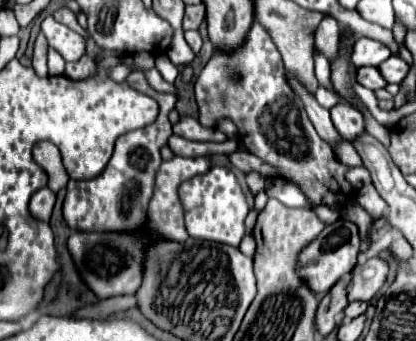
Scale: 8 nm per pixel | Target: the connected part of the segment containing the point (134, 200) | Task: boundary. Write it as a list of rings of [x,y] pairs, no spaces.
[[[133,71],[125,83],[129,87],[153,97],[161,109],[159,117],[153,125],[147,125],[143,129],[135,129],[131,133],[121,135],[115,143],[113,157],[101,175],[87,179],[87,181],[71,179],[67,183],[63,217],[71,229],[77,229],[77,231],[135,231],[135,227],[145,223],[145,209],[147,209],[147,203],[151,197],[155,171],[161,165],[159,149],[167,143],[169,135],[173,133],[167,115],[175,107],[177,97],[173,93],[153,91],[147,85],[143,73],[139,73],[139,71]]]

